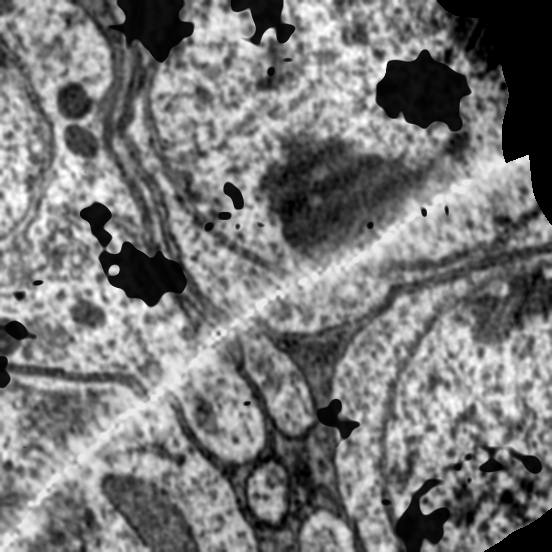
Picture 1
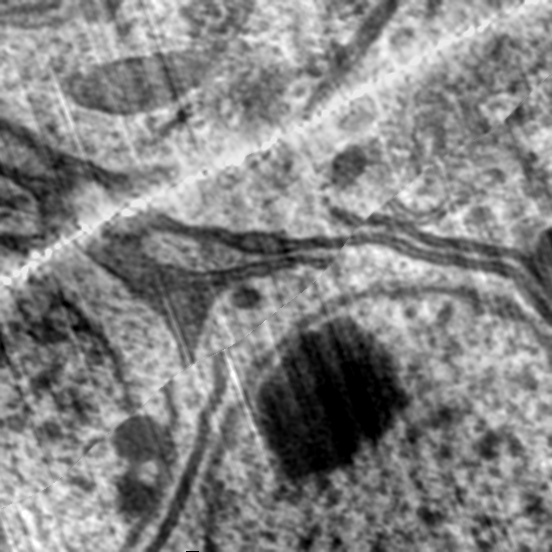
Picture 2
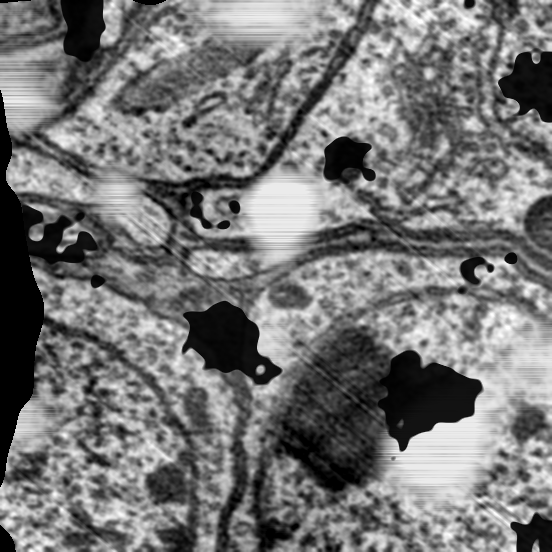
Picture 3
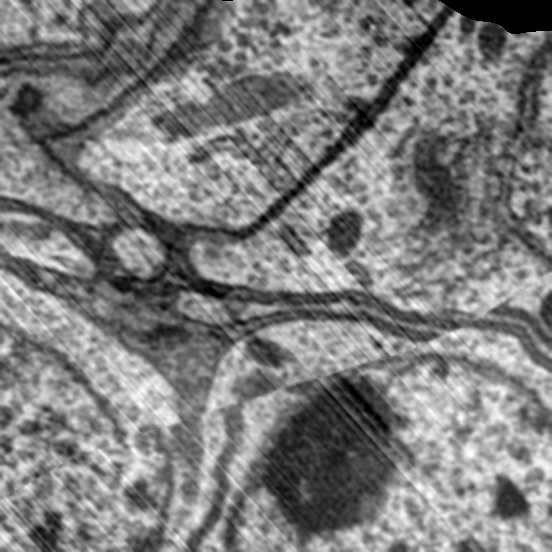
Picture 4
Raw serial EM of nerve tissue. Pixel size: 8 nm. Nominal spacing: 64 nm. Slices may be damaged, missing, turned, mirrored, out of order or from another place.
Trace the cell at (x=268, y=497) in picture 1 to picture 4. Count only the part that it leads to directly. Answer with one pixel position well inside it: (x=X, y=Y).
(x=142, y=252)

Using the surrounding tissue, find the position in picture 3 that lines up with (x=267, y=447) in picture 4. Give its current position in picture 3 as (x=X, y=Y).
(x=280, y=414)

